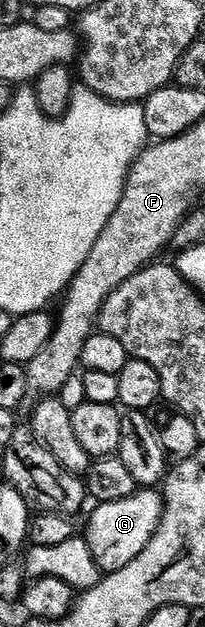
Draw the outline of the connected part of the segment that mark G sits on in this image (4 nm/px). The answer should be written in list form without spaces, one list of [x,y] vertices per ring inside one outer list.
[[[140,487],[129,498],[117,502],[96,503],[87,520],[85,539],[100,573],[106,574],[129,566],[145,546],[157,534],[157,526],[163,517],[163,493],[155,488]]]

